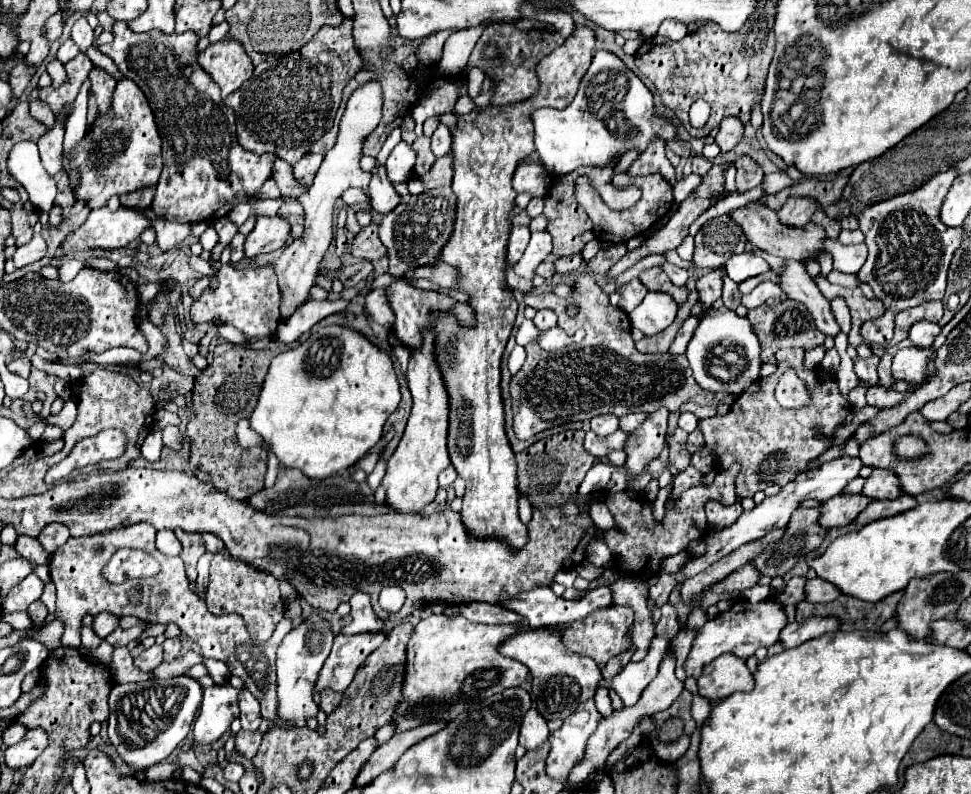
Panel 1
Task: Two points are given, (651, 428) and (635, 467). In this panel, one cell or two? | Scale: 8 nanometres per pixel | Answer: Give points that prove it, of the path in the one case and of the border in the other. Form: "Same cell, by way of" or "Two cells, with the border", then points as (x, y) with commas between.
Same cell, by way of (643, 449)

